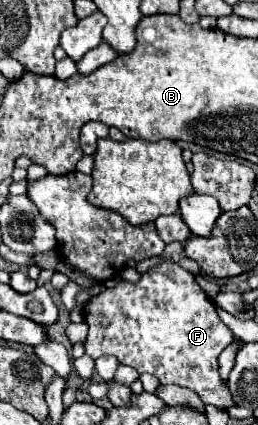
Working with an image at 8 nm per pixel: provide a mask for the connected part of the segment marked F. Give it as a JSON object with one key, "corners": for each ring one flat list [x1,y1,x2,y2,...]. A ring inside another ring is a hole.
{"corners":[[159,263,141,275,137,283,119,281,113,289,103,289,89,299,89,309,83,309,85,323,89,325,89,337,85,341,85,353,93,359,101,355,113,355,119,363,137,369,139,373,151,373,161,385,179,385,195,391,205,405,219,409,233,407,229,389,221,383,217,371,217,357,235,339,231,329,219,319,213,303,197,285,193,275,177,263]]}

